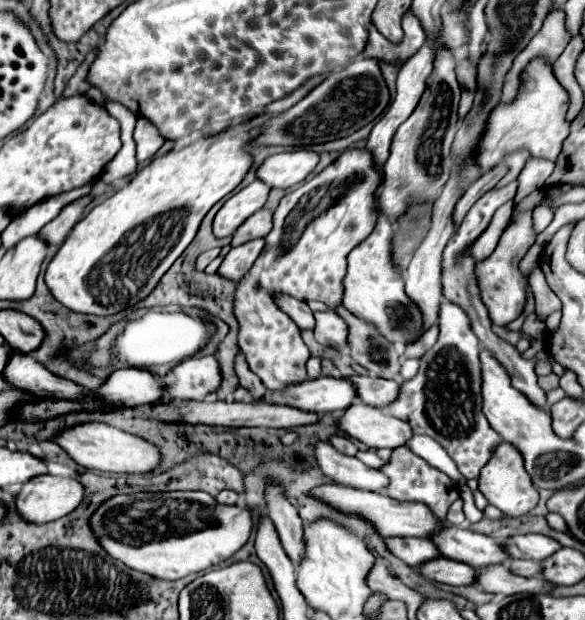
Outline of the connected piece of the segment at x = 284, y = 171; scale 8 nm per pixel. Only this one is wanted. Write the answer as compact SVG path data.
M294 150L266 158L256 170L256 178L270 188L292 188L300 184L318 164L318 154L310 150Z

